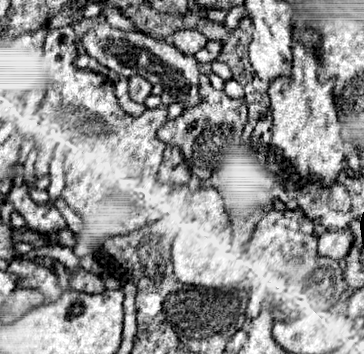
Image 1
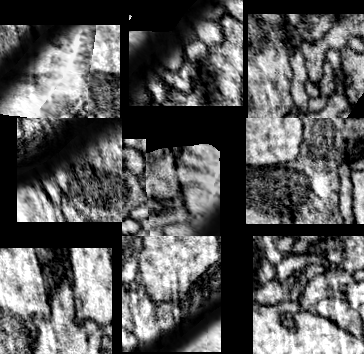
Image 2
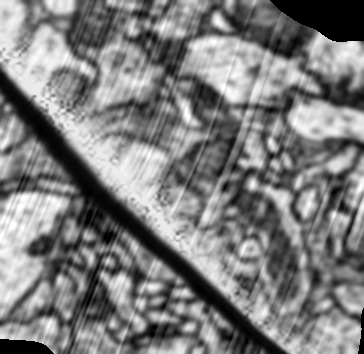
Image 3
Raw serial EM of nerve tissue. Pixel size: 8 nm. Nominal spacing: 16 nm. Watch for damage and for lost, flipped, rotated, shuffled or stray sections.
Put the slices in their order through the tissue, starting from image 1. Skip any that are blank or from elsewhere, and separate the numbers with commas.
1, 2, 3

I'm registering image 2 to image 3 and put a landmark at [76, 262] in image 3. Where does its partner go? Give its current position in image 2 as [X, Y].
[294, 280]

